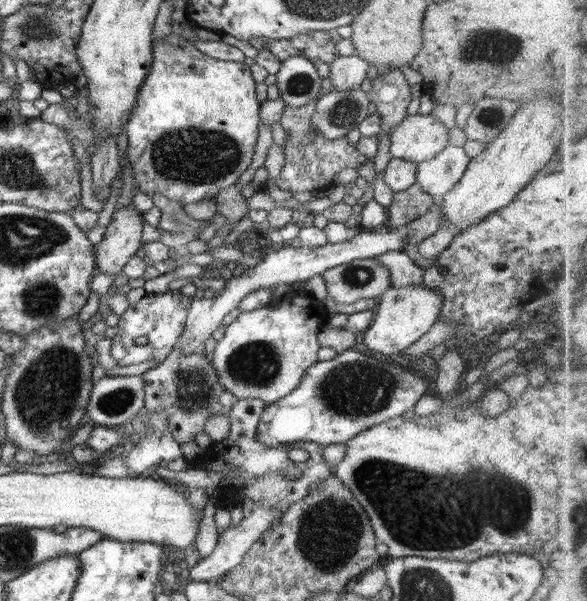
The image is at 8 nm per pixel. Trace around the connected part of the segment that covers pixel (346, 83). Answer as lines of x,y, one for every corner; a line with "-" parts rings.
338,56
330,69
333,89
339,92
358,89
366,79
366,71
371,65
360,56

